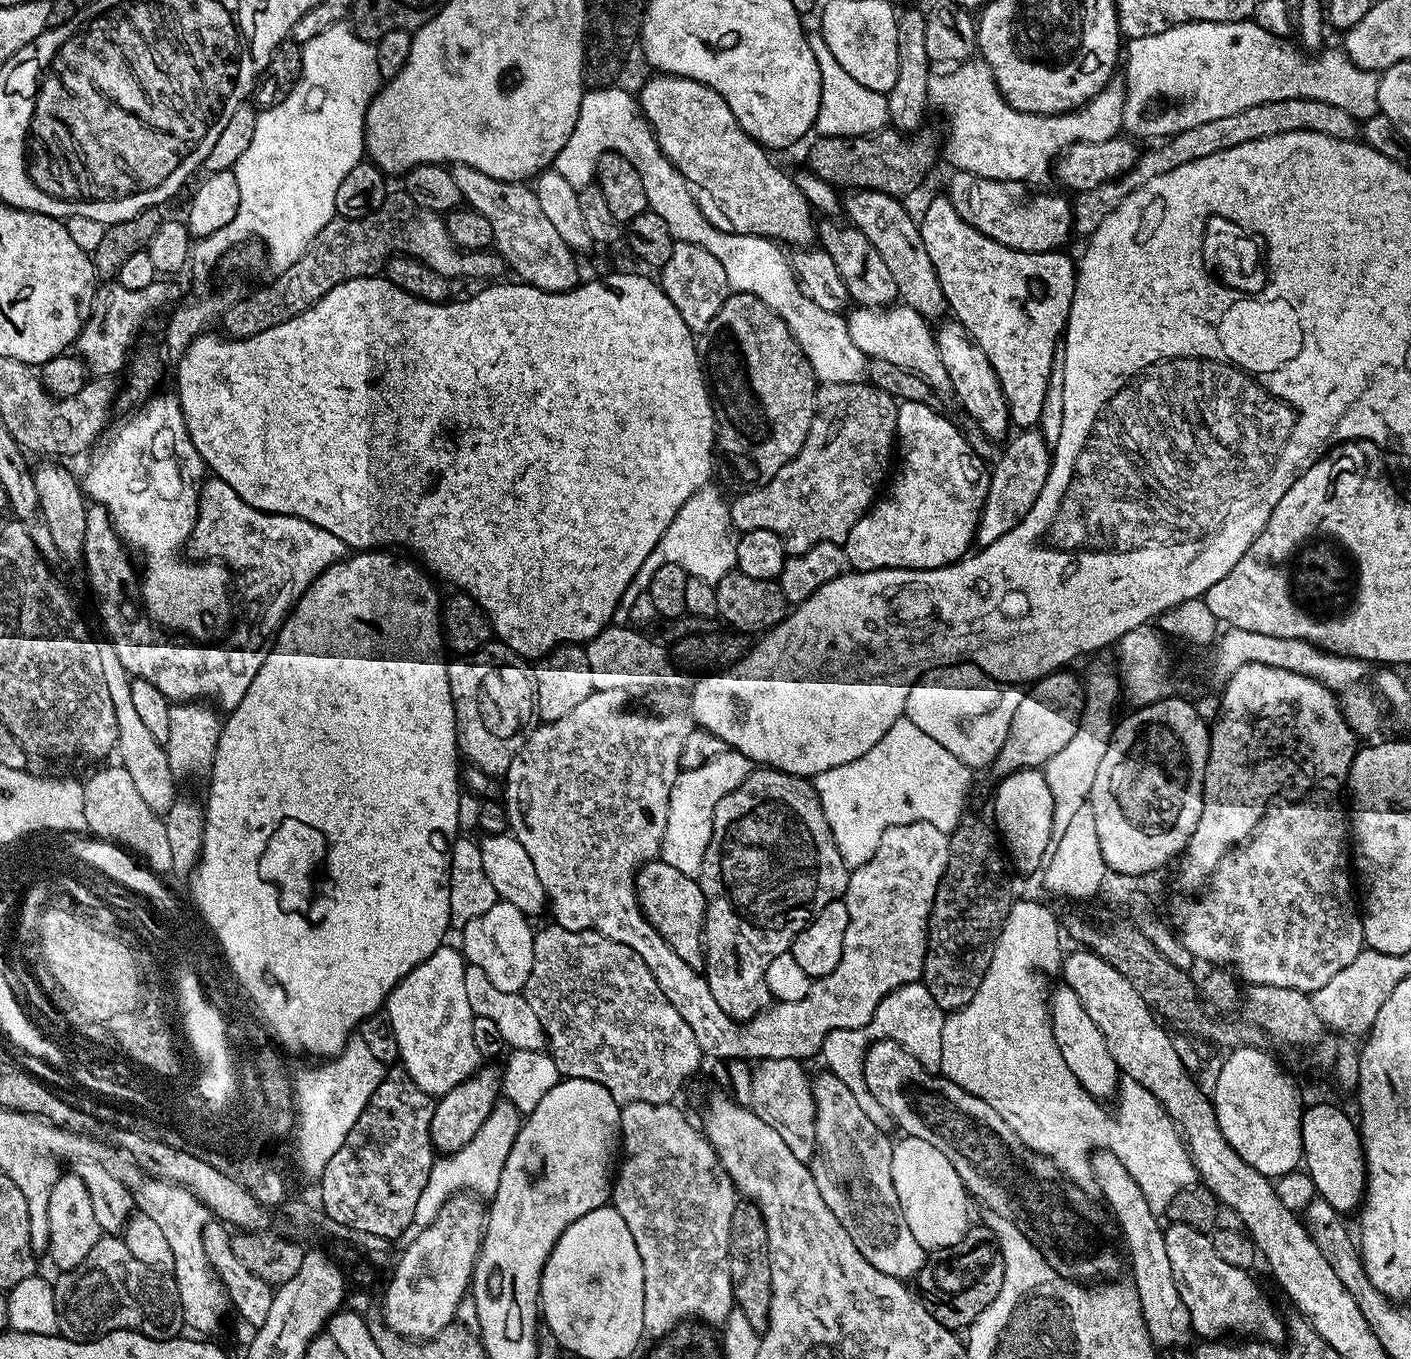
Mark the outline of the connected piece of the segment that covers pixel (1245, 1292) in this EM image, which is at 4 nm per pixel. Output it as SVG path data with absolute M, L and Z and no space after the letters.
M1169 1223L1164 1228L1164 1242L1178 1294L1182 1296L1182 1302L1186 1302L1186 1310L1190 1310L1192 1331L1197 1337L1200 1335L1200 1338L1224 1338L1229 1335L1227 1332L1237 1332L1240 1335L1237 1337L1259 1338L1264 1342L1280 1342L1285 1339L1285 1321L1280 1321L1271 1298L1260 1289L1259 1282L1251 1276L1253 1273L1249 1269L1229 1266L1225 1260L1218 1258L1211 1235L1190 1230L1190 1226Z

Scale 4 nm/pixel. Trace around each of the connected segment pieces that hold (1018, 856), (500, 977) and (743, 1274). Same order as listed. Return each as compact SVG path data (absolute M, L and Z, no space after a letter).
M1024 768L1003 777L997 784L1000 785L992 800L992 812L996 815L994 828L1006 849L1007 859L1011 867L1013 864L1020 872L1039 873L1039 862L1050 842L1051 822L1054 818L1054 798L1050 795L1050 786L1046 786L1044 773L1038 768Z
M503 902L490 906L486 914L474 918L462 929L462 936L464 936L462 951L465 961L478 966L478 970L484 971L486 978L490 978L490 982L494 982L498 990L523 993L526 982L530 978L530 970L534 966L534 928L528 924L531 924L529 917L525 916L522 910L518 910L518 906L510 906Z
M737 1199L734 1214L730 1214L730 1242L728 1243L728 1265L732 1283L732 1302L735 1308L749 1320L750 1327L763 1333L770 1322L772 1283L770 1282L770 1254L766 1224L758 1206L751 1200Z

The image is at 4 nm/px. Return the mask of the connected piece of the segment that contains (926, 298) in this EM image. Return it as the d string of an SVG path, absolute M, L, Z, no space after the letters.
M852 190L843 197L842 203L843 215L852 227L862 230L862 234L866 234L870 242L874 242L874 250L882 254L882 262L886 262L890 274L894 274L894 286L898 286L899 299L918 310L918 314L922 314L925 320L939 321L949 311L949 307L942 294L934 262L930 262L930 254L926 254L926 242L922 242L917 217L912 217L900 205L903 203L897 197L887 196L881 192Z

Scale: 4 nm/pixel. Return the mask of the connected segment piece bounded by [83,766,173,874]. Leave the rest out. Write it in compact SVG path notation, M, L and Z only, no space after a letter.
M122 766L100 768L89 780L83 781L86 829L101 841L111 841L135 854L148 868L157 874L172 872L173 855L169 836L161 813L150 810L145 800L138 795L134 781Z

